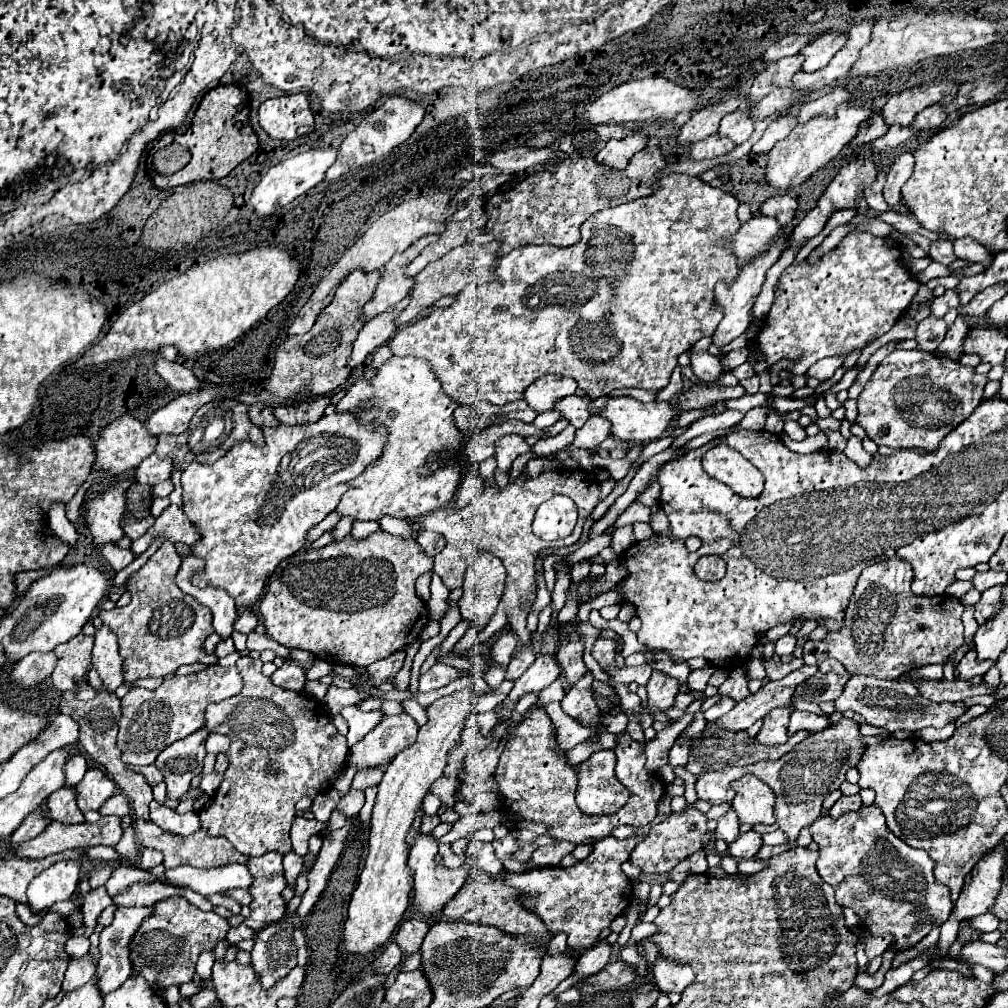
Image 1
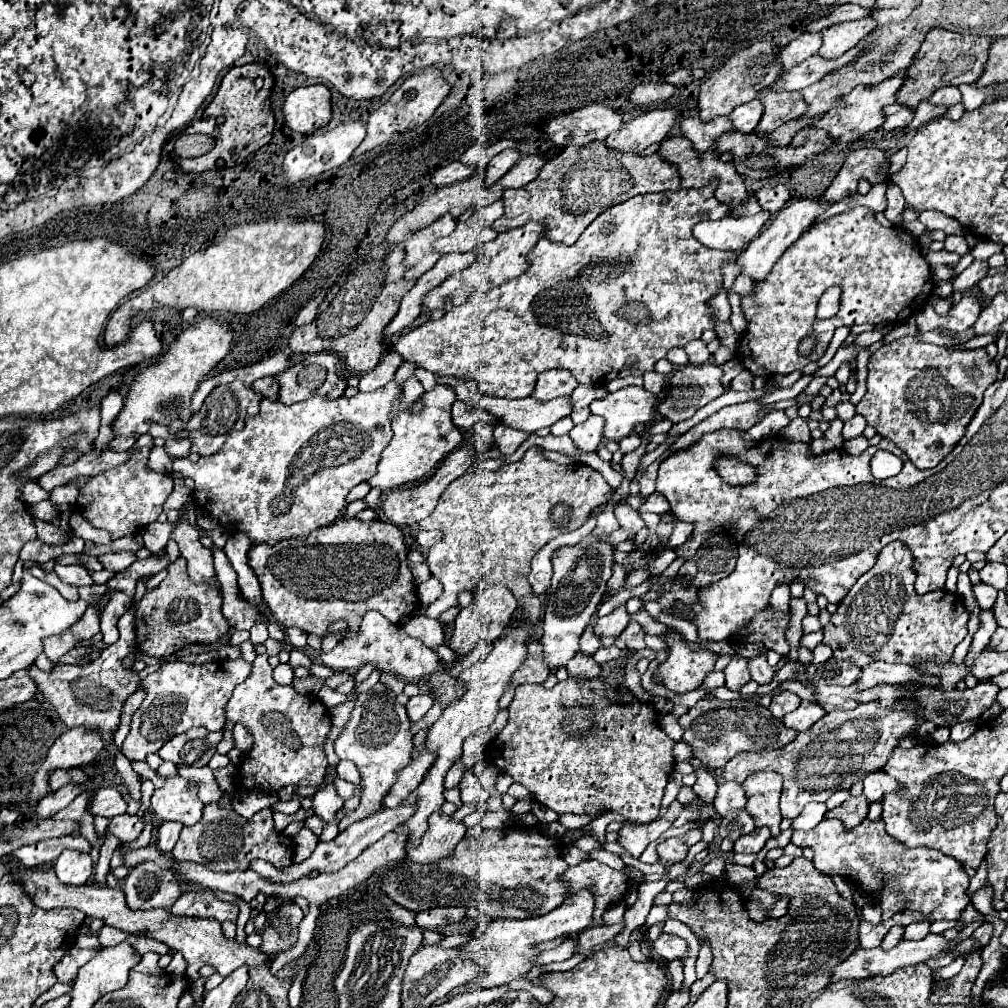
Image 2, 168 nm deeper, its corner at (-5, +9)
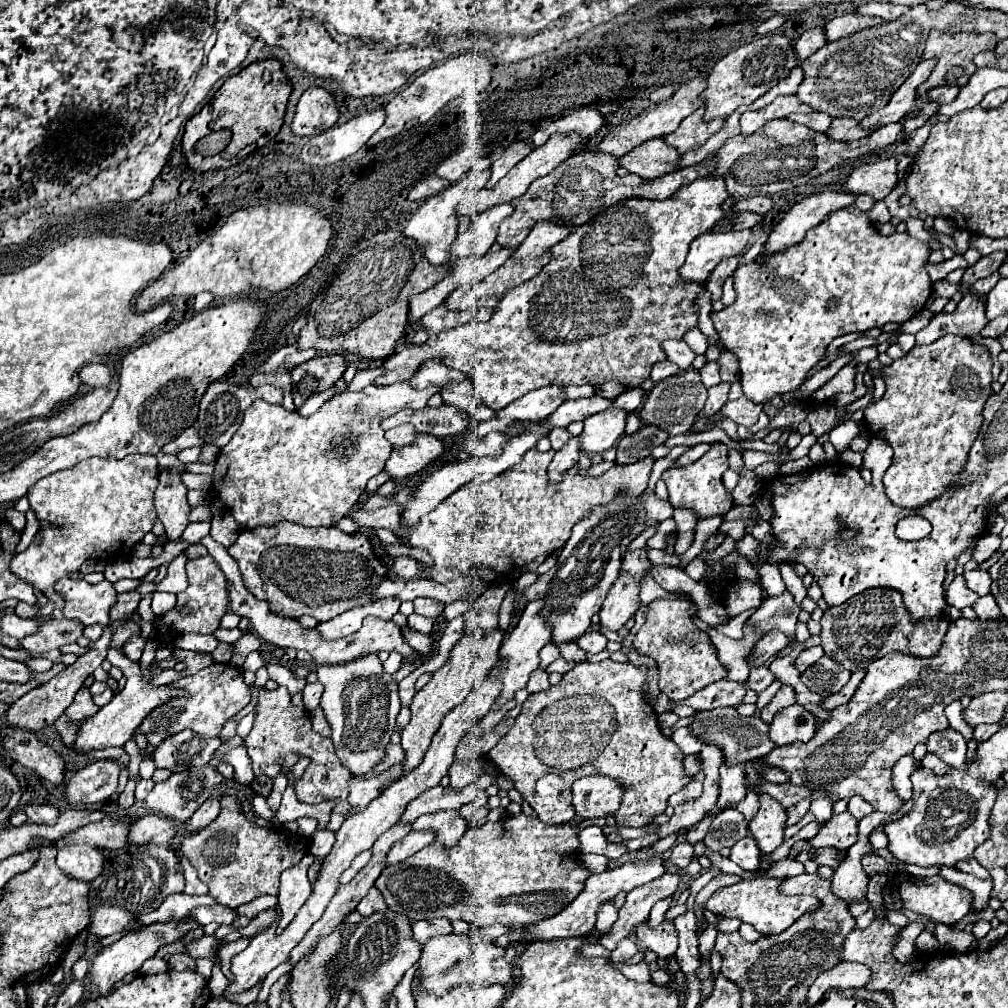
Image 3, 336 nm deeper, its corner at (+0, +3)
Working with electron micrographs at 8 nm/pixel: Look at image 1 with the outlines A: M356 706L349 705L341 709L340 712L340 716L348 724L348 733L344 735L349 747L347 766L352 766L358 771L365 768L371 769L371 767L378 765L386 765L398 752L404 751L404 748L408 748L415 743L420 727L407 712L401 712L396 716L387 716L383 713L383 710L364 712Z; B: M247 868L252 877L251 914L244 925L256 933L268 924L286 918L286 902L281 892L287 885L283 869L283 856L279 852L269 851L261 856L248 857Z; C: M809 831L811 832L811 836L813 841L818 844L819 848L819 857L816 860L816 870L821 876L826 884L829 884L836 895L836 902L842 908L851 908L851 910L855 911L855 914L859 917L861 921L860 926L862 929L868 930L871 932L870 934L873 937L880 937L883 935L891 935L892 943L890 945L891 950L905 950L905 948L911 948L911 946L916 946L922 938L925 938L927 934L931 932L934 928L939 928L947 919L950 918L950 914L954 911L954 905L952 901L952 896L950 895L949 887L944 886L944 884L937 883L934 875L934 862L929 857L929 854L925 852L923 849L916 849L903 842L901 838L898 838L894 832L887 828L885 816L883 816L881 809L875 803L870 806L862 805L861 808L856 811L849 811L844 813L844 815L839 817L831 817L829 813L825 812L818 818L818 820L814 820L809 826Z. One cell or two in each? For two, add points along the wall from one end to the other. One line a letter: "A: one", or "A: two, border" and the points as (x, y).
A: two, border (384, 714), (376, 725), (349, 748)
B: one
C: one

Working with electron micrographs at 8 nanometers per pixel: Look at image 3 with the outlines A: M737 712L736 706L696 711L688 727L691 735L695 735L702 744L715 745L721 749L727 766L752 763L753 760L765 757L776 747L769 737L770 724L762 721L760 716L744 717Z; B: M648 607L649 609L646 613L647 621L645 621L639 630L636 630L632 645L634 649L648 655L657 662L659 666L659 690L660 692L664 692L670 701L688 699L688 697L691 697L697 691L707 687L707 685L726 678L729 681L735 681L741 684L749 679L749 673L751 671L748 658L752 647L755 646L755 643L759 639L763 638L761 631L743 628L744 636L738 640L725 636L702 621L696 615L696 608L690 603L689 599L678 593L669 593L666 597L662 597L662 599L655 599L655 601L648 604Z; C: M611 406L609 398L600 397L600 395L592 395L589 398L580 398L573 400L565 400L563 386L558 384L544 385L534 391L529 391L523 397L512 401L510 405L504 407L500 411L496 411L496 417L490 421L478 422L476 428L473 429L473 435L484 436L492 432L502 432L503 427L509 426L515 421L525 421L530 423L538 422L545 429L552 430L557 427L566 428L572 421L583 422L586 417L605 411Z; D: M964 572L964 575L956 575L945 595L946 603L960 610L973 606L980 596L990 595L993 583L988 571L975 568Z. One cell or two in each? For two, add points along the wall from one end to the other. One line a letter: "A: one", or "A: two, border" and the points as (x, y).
A: one
B: two, border (695, 615), (691, 618), (692, 622), (708, 636), (727, 677)
C: two, border (565, 401), (561, 402), (538, 422)
D: two, border (964, 575), (965, 583), (979, 596)

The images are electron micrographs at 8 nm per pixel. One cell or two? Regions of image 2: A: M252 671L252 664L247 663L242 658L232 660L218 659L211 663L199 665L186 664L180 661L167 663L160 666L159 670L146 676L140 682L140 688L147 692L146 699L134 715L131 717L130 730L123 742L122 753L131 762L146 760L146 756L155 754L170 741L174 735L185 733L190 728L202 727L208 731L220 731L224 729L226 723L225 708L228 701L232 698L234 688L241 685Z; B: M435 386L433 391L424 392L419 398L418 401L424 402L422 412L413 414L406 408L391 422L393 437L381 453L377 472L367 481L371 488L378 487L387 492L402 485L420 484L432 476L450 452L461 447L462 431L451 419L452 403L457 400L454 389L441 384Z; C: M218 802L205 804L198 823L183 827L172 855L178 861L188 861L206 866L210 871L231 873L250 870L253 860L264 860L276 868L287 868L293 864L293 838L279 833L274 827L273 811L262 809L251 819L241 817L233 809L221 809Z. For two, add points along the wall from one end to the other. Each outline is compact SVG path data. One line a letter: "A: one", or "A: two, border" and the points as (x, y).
A: one
B: one
C: one

